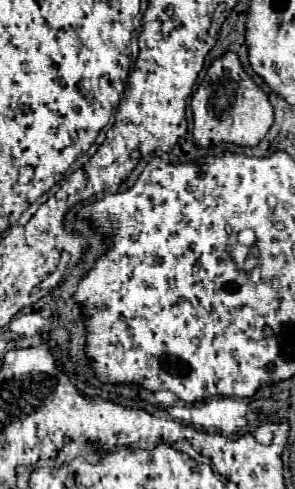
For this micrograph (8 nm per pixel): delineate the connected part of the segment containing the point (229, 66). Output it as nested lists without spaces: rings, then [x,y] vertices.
[[[228,51],[206,69],[206,75],[192,97],[194,113],[194,143],[198,147],[210,147],[216,143],[234,145],[258,145],[258,141],[268,133],[274,121],[274,109],[266,93],[252,81],[244,71],[238,53]]]

